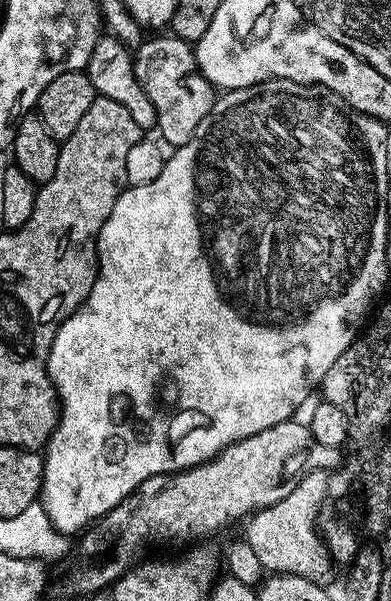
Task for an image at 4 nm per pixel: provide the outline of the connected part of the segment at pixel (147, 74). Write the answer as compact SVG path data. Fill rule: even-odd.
M164 35L149 36L135 50L135 71L156 112L155 128L159 136L170 139L170 142L179 147L192 138L198 123L206 119L218 93L200 74L200 69L196 66L195 48L189 42L175 35L160 36Z

